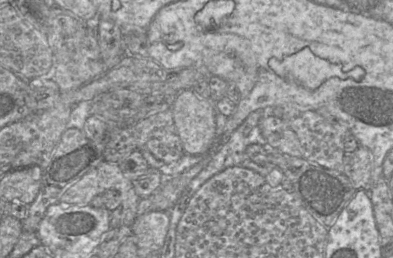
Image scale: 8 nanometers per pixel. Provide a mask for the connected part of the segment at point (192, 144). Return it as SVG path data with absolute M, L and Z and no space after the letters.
M185 89L176 95L171 111L184 153L206 154L217 140L215 103Z

